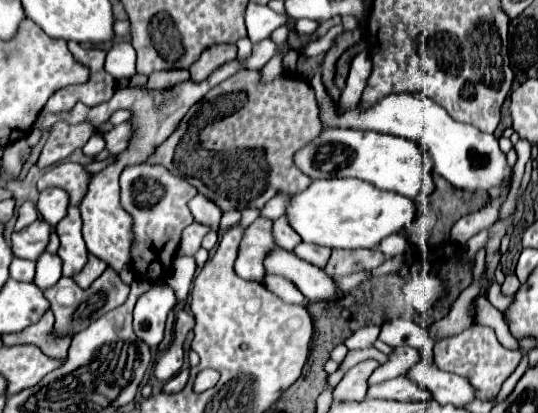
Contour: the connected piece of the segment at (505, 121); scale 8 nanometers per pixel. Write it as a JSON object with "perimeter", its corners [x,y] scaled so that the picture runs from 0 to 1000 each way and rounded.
{"perimeter":[[[944,232],[942,240],[939,242],[939,247],[935,249],[933,259],[931,259],[929,298],[918,320],[918,329],[924,337],[933,332],[937,315],[941,315],[942,310],[952,305],[952,293],[950,293],[948,276],[944,269],[946,252],[948,252],[948,240]]]}

